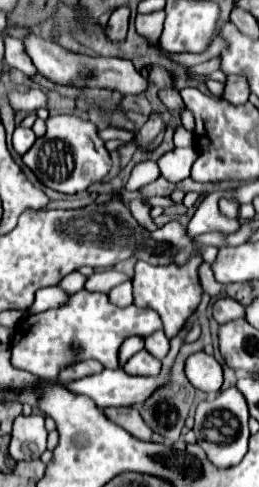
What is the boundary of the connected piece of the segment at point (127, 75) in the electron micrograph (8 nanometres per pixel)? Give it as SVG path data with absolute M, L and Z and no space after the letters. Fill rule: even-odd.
M29 34L25 40L25 48L37 66L39 74L49 78L55 84L69 86L71 82L79 84L81 88L111 88L123 94L143 94L147 90L147 80L135 70L133 62L127 58L87 58L75 52L69 52L49 40Z

